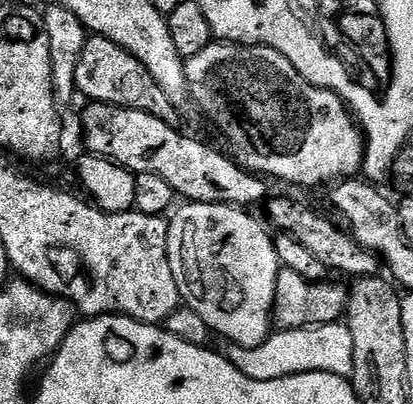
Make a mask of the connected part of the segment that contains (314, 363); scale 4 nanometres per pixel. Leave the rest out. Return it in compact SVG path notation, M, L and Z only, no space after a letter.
M336 323L333 325L312 325L309 329L279 329L272 332L258 347L241 347L231 345L226 350L227 360L241 371L249 379L268 381L269 379L285 379L289 375L298 373L332 373L338 377L350 378L353 371L353 335L349 335L346 324Z

